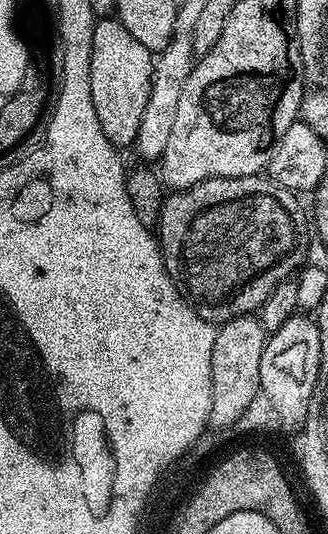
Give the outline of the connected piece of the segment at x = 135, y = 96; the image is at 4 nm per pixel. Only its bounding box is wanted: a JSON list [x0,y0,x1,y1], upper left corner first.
[92,18,155,146]

